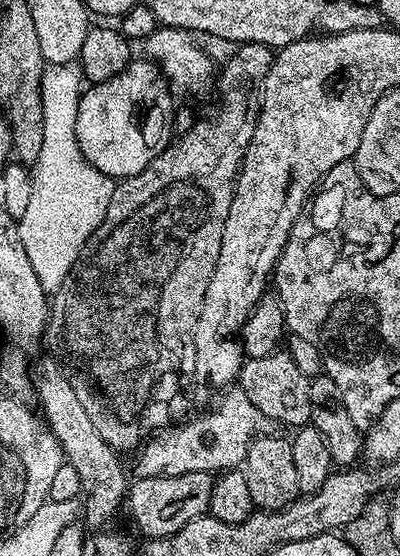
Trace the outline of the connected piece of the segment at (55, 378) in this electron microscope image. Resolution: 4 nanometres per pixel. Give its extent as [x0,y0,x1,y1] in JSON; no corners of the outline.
[28,357,128,525]

